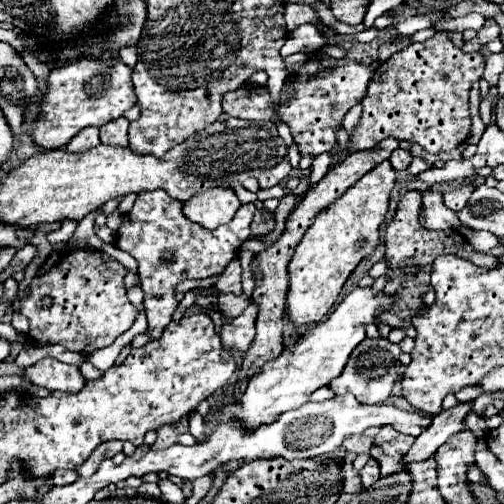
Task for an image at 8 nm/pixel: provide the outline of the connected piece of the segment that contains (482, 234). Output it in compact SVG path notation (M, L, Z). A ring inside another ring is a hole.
M473 231L473 235L469 237L469 243L475 251L489 253L499 243L499 237L493 233L487 233L487 231Z

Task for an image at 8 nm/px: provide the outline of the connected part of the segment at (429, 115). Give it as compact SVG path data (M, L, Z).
M437 31L425 43L411 43L407 49L393 53L373 73L361 101L361 123L353 131L347 149L333 163L339 163L353 151L369 149L387 137L417 143L433 155L455 149L469 135L469 89L483 75L483 67L481 53L463 53L453 45L446 31Z

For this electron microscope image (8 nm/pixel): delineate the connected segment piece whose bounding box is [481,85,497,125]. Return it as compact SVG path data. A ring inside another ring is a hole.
M493 85L493 87L489 89L489 93L487 93L487 97L481 101L481 119L483 119L485 125L489 123L489 117L491 117L491 111L493 111L491 103L495 101L495 97L497 97L497 85Z

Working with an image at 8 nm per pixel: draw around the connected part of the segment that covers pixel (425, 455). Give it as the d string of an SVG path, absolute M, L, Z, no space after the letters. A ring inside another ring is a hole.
M459 403L453 409L447 409L435 415L431 425L423 429L423 433L415 439L409 453L403 457L403 469L407 469L411 463L429 459L453 433L457 433L463 427L463 417L469 411L471 411L471 405Z

